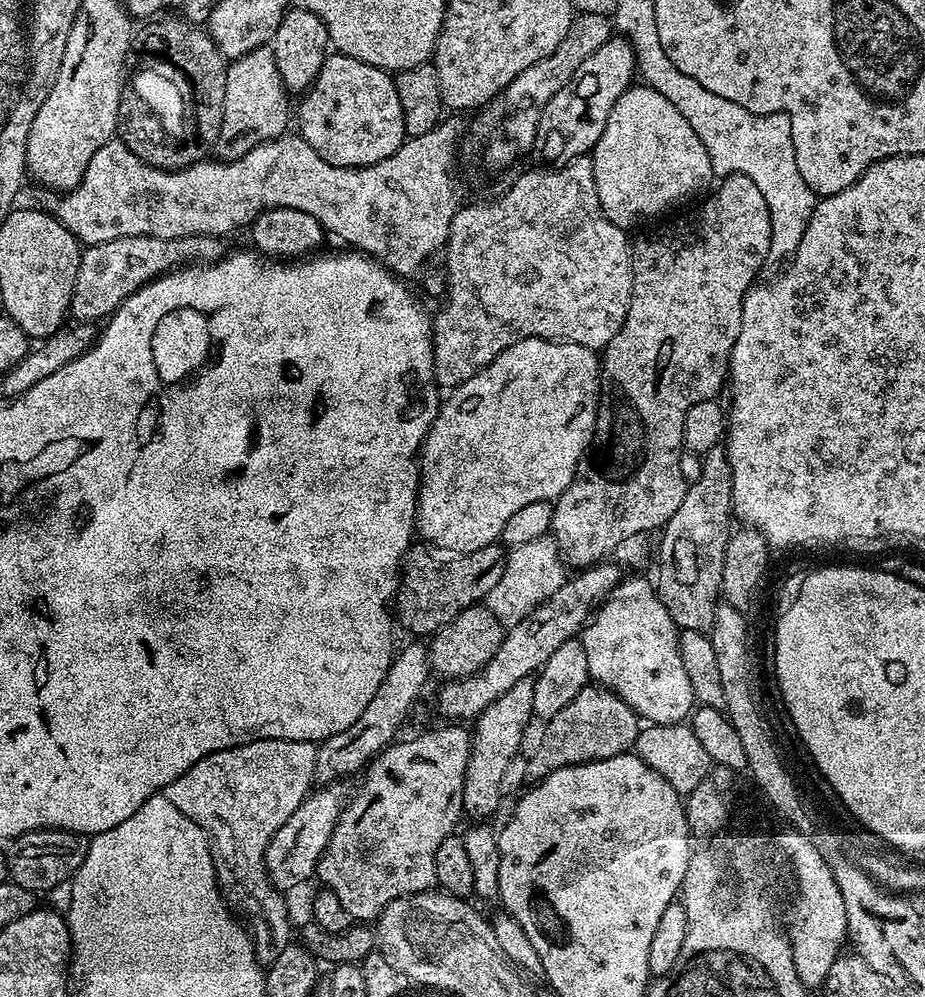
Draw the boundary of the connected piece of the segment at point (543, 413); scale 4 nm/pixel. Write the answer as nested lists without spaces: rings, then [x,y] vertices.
[[[531,336],[525,340],[514,342],[490,366],[486,366],[474,378],[462,382],[457,388],[451,389],[443,397],[440,409],[436,412],[434,422],[428,427],[428,433],[423,444],[420,445],[418,467],[420,469],[420,489],[416,492],[416,527],[421,541],[435,546],[437,549],[451,552],[473,552],[482,550],[486,546],[497,543],[502,534],[502,526],[522,506],[530,506],[530,502],[543,500],[554,502],[564,493],[566,486],[574,478],[576,468],[592,447],[592,435],[596,432],[596,407],[600,401],[600,356],[586,346],[566,344],[555,340],[539,340]]]

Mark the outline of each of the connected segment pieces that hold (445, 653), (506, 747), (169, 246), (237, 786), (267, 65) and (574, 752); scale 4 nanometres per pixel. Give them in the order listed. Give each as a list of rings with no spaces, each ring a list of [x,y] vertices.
[[[486,606],[463,608],[453,620],[446,622],[446,626],[432,633],[427,641],[429,669],[435,675],[437,672],[445,676],[443,679],[448,682],[473,676],[486,666],[486,662],[490,662],[490,658],[494,658],[494,654],[498,654],[498,646],[502,646],[505,631]]]
[[[531,679],[518,682],[506,690],[490,706],[486,706],[479,716],[475,717],[470,735],[470,758],[466,762],[466,778],[462,786],[464,795],[464,812],[476,817],[477,821],[484,822],[500,808],[500,796],[505,795],[502,778],[506,774],[506,766],[510,766],[512,759],[521,755],[520,743],[524,740],[524,731],[528,723],[534,720],[534,686]]]
[[[131,236],[114,238],[114,242],[87,245],[81,251],[78,278],[72,295],[70,316],[76,322],[103,321],[119,308],[121,302],[144,284],[165,276],[177,268],[201,262],[215,262],[225,255],[225,241],[219,236],[186,238],[150,238]]]
[[[255,740],[236,748],[218,750],[194,762],[186,774],[166,786],[162,793],[170,798],[170,802],[174,802],[174,806],[178,806],[178,810],[182,810],[182,814],[186,814],[189,822],[197,824],[208,836],[207,843],[212,845],[220,893],[246,921],[256,957],[264,966],[273,964],[278,954],[288,948],[294,936],[294,927],[288,920],[281,889],[272,885],[264,865],[266,845],[270,838],[274,838],[278,826],[282,826],[282,822],[286,822],[286,818],[290,818],[290,814],[294,814],[308,793],[313,791],[316,750],[317,745],[311,740]]]
[[[271,47],[255,48],[250,54],[242,54],[231,61],[226,74],[222,130],[218,130],[214,145],[215,159],[237,160],[242,154],[250,154],[254,146],[285,135],[289,131],[288,99],[290,93],[282,82],[282,74],[278,74],[278,62],[274,62]]]
[[[595,682],[578,690],[578,694],[574,694],[574,699],[564,709],[547,717],[545,724],[548,725],[536,749],[532,756],[527,757],[526,774],[532,782],[546,778],[554,774],[554,770],[562,770],[566,766],[598,762],[631,753],[636,747],[636,739],[642,727],[642,721],[633,708],[626,706],[618,694]]]

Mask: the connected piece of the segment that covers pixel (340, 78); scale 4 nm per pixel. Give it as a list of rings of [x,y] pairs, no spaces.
[[[339,54],[324,57],[322,70],[318,70],[318,78],[314,78],[312,87],[303,93],[300,104],[299,135],[304,137],[314,150],[326,162],[339,168],[365,168],[367,164],[377,164],[390,154],[394,154],[406,139],[404,130],[404,111],[398,98],[395,79],[382,68],[375,68],[366,62],[358,62],[358,58],[350,58]]]

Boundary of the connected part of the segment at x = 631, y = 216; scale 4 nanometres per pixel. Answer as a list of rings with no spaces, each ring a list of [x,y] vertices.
[[[647,86],[627,88],[614,102],[606,130],[602,130],[602,138],[590,155],[598,202],[606,218],[625,230],[632,230],[647,216],[662,215],[714,176],[710,154],[706,154],[706,146],[702,146],[690,122],[658,90]]]

